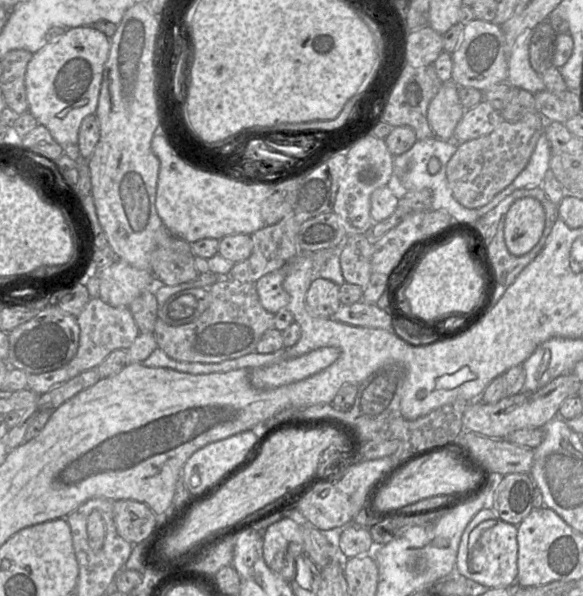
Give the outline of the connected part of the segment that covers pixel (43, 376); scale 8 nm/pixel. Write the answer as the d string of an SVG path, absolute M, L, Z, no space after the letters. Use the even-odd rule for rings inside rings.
M90 298L83 311L76 317L80 328L79 346L74 357L64 366L52 371L28 374L27 388L44 394L80 373L97 368L116 349L127 350L139 334L139 329L128 307L113 307L101 298Z

